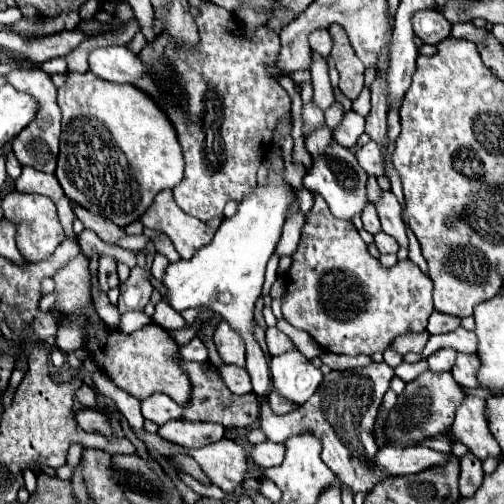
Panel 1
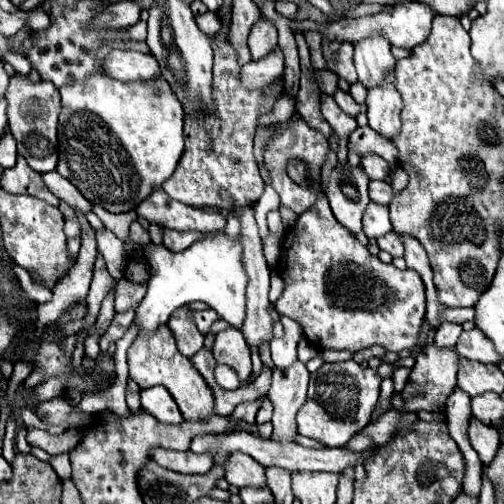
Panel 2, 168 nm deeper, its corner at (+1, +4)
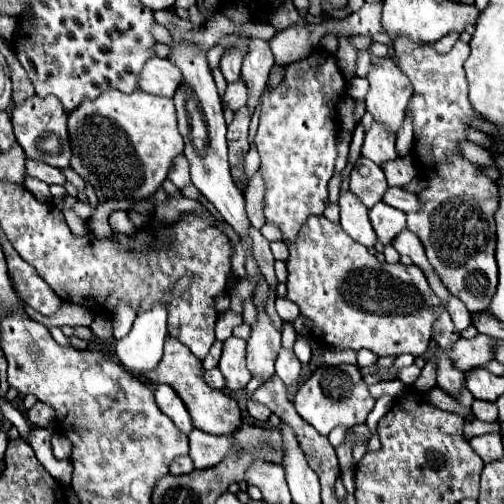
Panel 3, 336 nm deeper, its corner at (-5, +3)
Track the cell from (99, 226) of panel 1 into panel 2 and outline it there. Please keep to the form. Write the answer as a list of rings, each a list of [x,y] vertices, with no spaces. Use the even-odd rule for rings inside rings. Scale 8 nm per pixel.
[[[47,172],[47,174],[43,174],[43,180],[45,180],[45,186],[47,186],[59,200],[67,202],[73,210],[77,210],[77,212],[81,212],[81,214],[89,214],[89,212],[93,210],[91,202],[85,200],[85,198],[79,194],[79,190],[77,190],[69,180],[61,178],[61,174],[57,174],[57,172]]]

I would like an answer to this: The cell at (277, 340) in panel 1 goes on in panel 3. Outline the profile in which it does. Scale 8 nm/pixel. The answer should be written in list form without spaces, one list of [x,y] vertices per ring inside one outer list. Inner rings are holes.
[[[280,350],[277,363],[275,363],[275,373],[279,375],[279,379],[291,387],[295,385],[300,377],[302,364],[295,356],[293,350]]]

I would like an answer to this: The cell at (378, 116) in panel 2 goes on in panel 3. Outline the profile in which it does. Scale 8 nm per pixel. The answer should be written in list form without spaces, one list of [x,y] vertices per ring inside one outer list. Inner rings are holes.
[[[373,123],[373,127],[365,135],[365,143],[361,147],[361,155],[371,159],[377,165],[383,165],[397,157],[395,153],[395,137],[385,131],[379,123]]]

